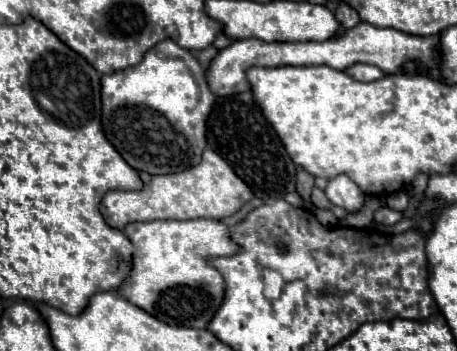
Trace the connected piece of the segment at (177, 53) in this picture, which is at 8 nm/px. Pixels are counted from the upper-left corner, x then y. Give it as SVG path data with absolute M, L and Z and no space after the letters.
M170 38L150 48L138 64L102 76L102 132L118 154L138 172L172 174L196 166L206 148L206 118L212 104L214 94L206 84L202 66L186 48L180 48Z

